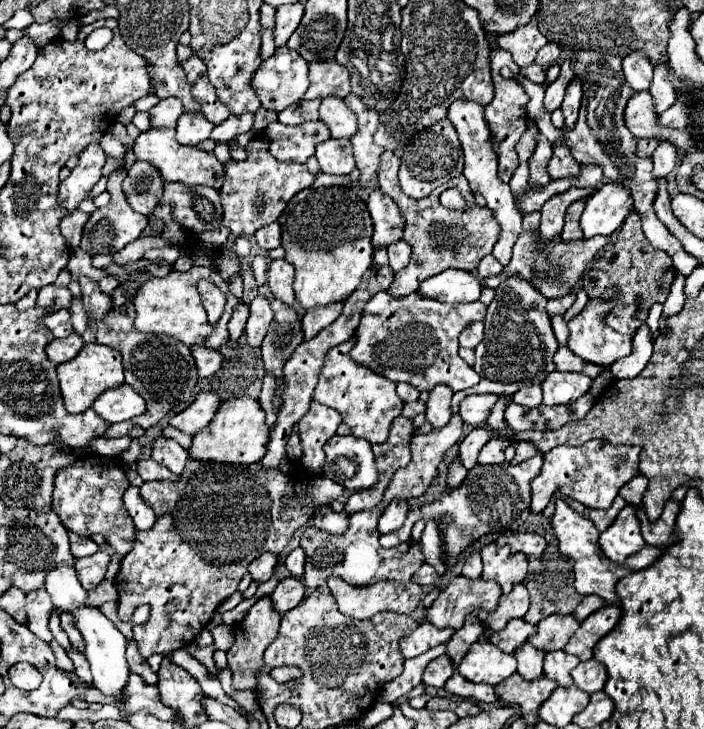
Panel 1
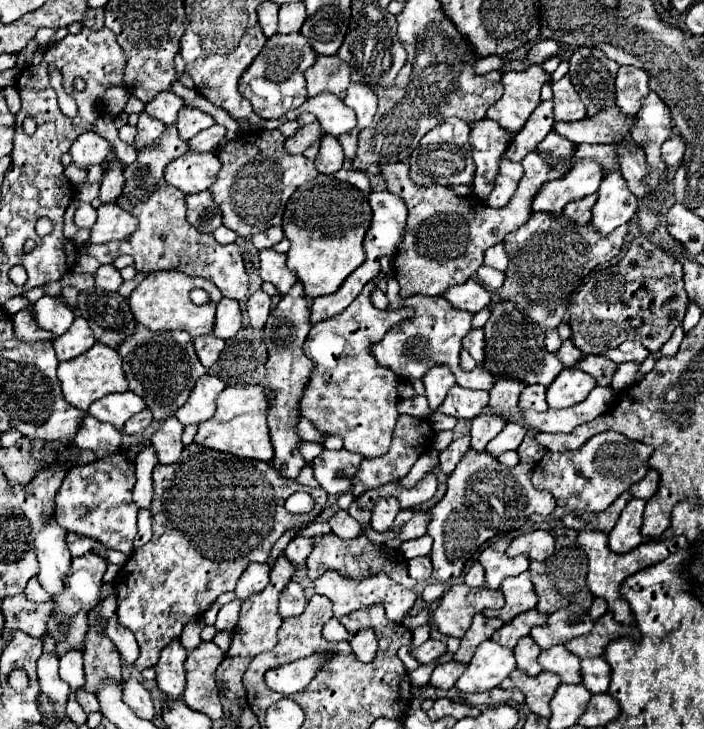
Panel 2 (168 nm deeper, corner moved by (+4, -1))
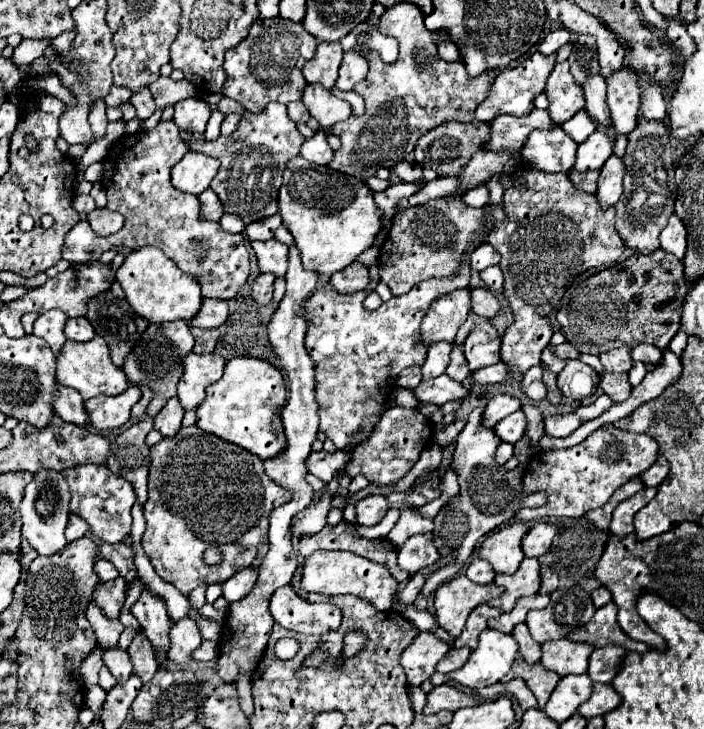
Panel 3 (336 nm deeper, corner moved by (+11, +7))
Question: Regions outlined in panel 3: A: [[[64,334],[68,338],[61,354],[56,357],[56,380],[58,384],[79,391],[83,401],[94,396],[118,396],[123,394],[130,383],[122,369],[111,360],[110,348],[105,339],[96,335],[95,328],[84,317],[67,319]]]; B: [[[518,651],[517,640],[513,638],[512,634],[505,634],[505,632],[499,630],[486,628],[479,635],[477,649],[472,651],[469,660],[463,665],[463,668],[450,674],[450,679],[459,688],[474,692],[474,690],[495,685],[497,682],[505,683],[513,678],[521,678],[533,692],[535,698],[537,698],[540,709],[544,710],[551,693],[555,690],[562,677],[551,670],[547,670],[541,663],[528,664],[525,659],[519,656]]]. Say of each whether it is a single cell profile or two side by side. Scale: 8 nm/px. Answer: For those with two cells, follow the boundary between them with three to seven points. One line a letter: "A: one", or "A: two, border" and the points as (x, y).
A: two, border (95, 334), (86, 341), (68, 339)
B: two, border (518, 655), (512, 662), (510, 669), (501, 678), (502, 681)

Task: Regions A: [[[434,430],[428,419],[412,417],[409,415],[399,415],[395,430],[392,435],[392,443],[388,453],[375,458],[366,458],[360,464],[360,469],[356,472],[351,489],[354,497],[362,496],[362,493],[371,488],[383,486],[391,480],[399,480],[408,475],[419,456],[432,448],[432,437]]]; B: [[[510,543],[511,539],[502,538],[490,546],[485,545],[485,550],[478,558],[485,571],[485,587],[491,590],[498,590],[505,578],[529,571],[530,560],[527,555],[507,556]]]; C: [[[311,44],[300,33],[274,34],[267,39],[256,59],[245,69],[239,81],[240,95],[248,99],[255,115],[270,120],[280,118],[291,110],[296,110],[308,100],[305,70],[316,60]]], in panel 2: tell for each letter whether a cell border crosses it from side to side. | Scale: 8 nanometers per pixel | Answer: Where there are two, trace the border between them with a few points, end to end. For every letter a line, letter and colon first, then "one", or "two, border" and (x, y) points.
A: one
B: one
C: one

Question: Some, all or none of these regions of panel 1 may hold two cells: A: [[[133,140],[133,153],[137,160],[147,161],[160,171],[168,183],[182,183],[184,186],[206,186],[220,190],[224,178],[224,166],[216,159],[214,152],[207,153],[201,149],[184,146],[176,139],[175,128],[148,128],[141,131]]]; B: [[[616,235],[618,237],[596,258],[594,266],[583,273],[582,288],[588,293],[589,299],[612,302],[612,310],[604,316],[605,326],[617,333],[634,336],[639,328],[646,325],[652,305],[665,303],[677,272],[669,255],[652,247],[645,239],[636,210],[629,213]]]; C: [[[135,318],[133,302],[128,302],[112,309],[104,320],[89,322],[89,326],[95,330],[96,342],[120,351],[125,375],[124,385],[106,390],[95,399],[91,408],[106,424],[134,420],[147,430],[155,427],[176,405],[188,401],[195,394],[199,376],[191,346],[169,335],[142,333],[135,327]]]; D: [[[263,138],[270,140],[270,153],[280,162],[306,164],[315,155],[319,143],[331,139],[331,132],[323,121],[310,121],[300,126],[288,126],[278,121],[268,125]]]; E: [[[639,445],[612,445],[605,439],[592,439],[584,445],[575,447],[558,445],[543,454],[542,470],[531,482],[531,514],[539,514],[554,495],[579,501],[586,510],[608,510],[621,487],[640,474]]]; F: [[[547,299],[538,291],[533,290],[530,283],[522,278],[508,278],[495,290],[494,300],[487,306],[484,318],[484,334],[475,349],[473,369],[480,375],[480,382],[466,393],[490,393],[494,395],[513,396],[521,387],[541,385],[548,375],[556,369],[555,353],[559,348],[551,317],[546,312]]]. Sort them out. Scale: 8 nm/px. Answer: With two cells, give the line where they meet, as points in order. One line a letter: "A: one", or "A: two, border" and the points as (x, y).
A: one
B: one
C: two, border (125, 384), (133, 388), (145, 403), (143, 413), (132, 419)
D: one
E: one
F: one

